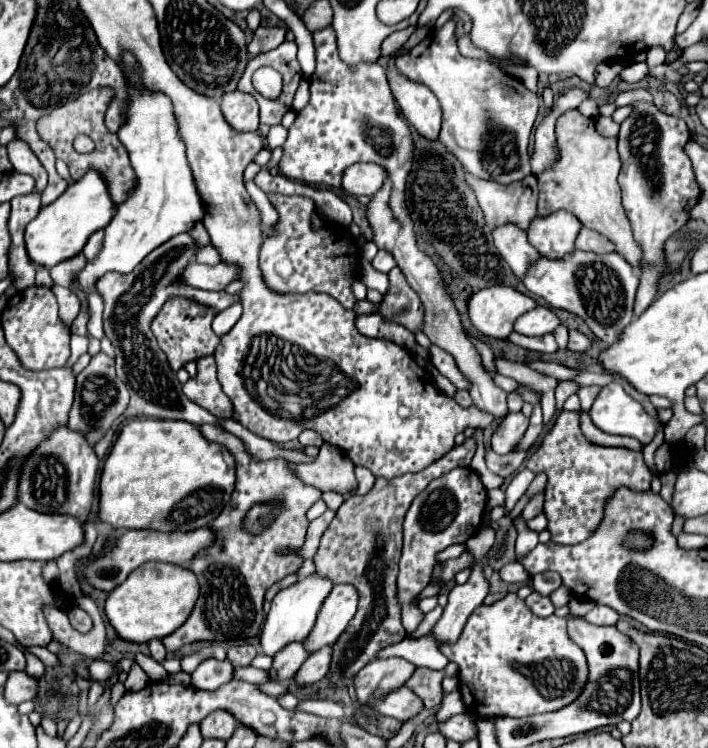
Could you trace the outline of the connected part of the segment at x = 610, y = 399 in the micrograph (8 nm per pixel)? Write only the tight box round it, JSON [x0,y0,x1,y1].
[589,382,659,444]

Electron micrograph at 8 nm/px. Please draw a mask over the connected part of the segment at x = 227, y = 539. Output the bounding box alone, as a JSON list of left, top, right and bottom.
[163,424,321,652]

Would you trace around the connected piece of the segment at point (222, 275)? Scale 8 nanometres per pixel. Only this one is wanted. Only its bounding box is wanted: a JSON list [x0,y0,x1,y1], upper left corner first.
[179,262,237,290]

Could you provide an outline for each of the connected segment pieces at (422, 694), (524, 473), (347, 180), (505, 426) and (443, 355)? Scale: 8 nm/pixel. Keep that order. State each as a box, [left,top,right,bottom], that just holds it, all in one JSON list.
[[407,662,457,708],[505,468,535,510],[341,164,385,196],[491,412,529,454],[429,344,469,390]]

